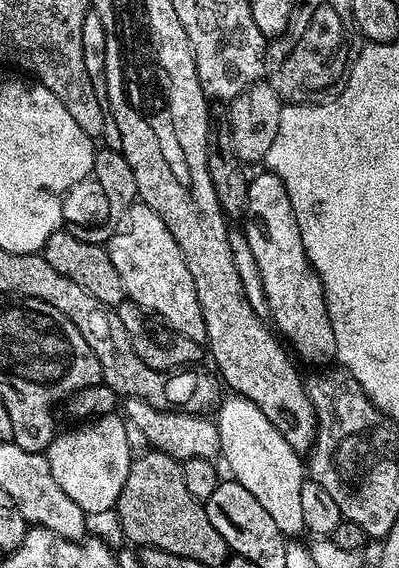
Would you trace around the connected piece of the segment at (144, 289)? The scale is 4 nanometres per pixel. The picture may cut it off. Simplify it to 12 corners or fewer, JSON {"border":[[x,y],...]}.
{"border":[[153,207],[105,248],[126,296],[193,343],[207,339],[193,275]]}

